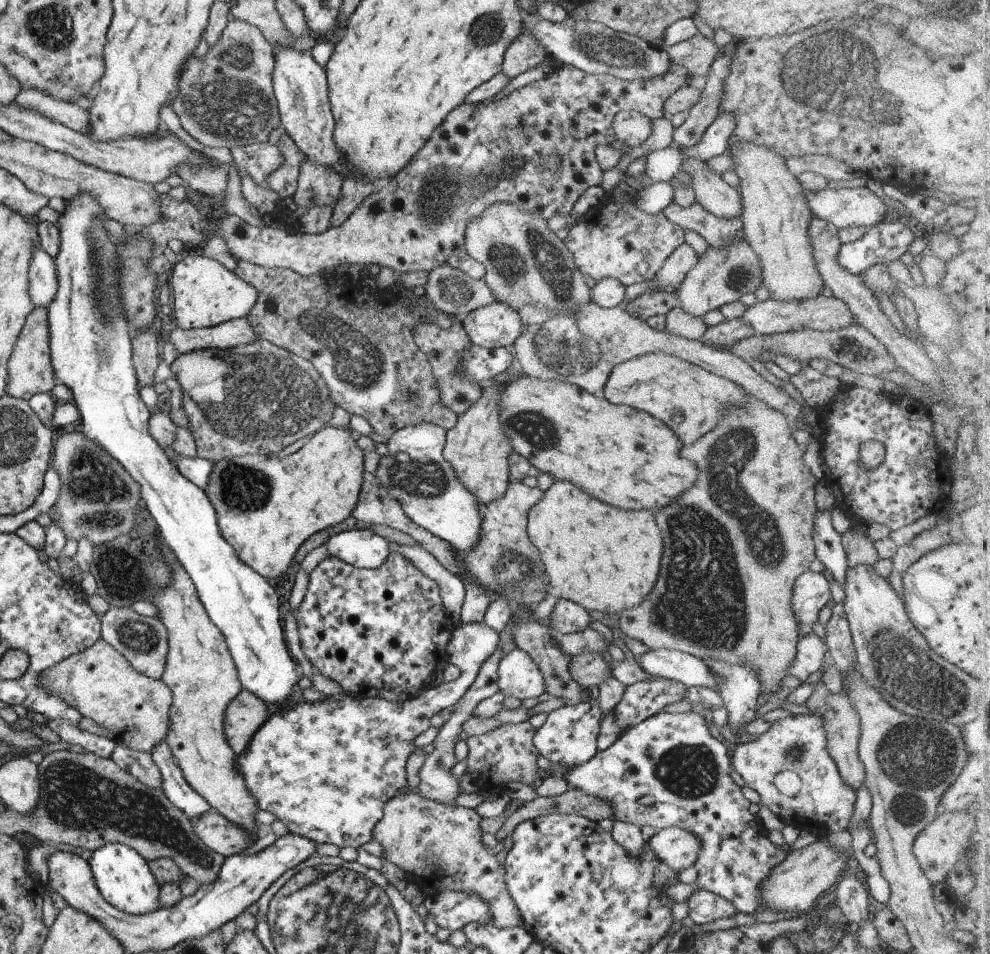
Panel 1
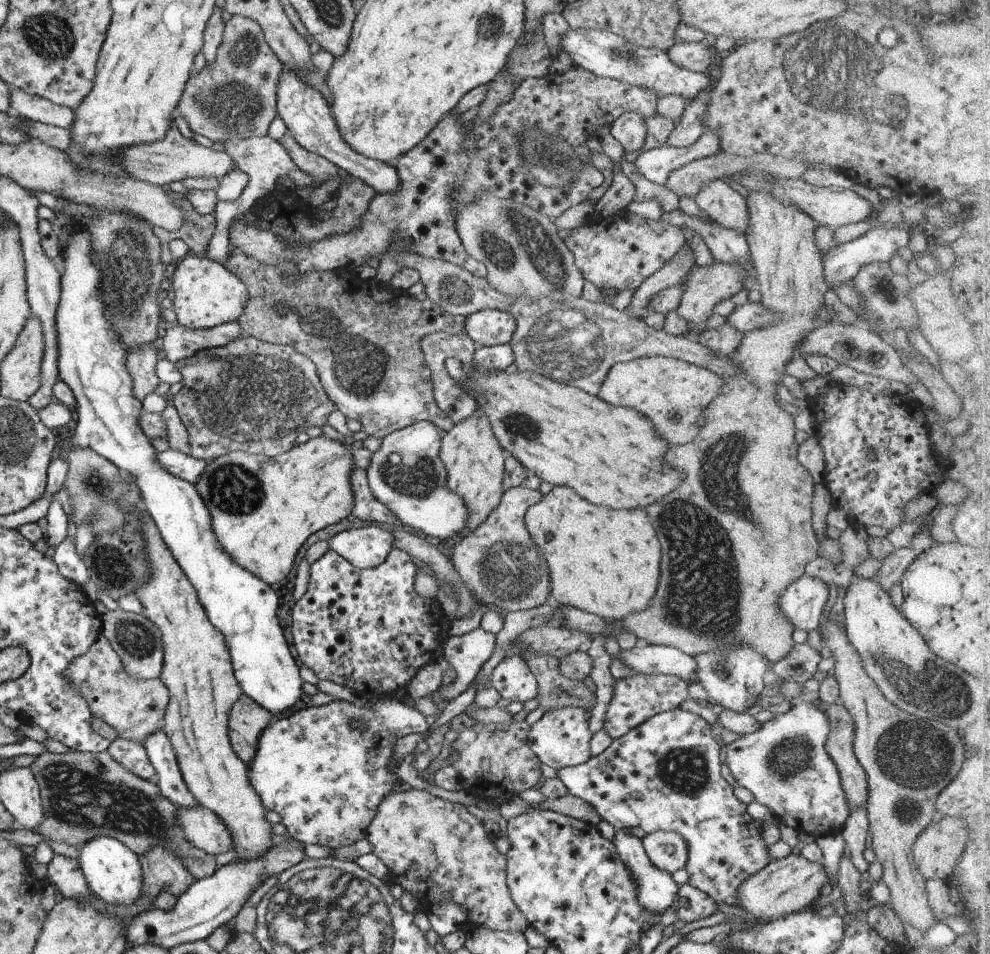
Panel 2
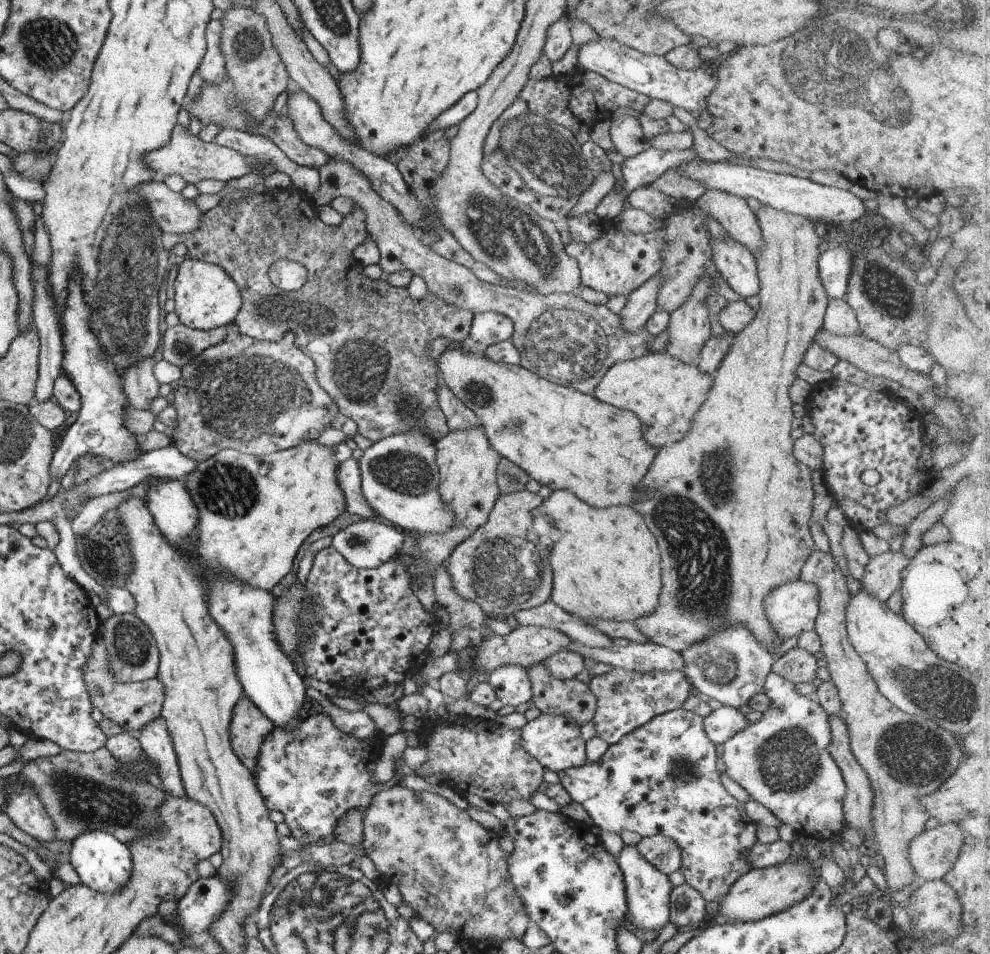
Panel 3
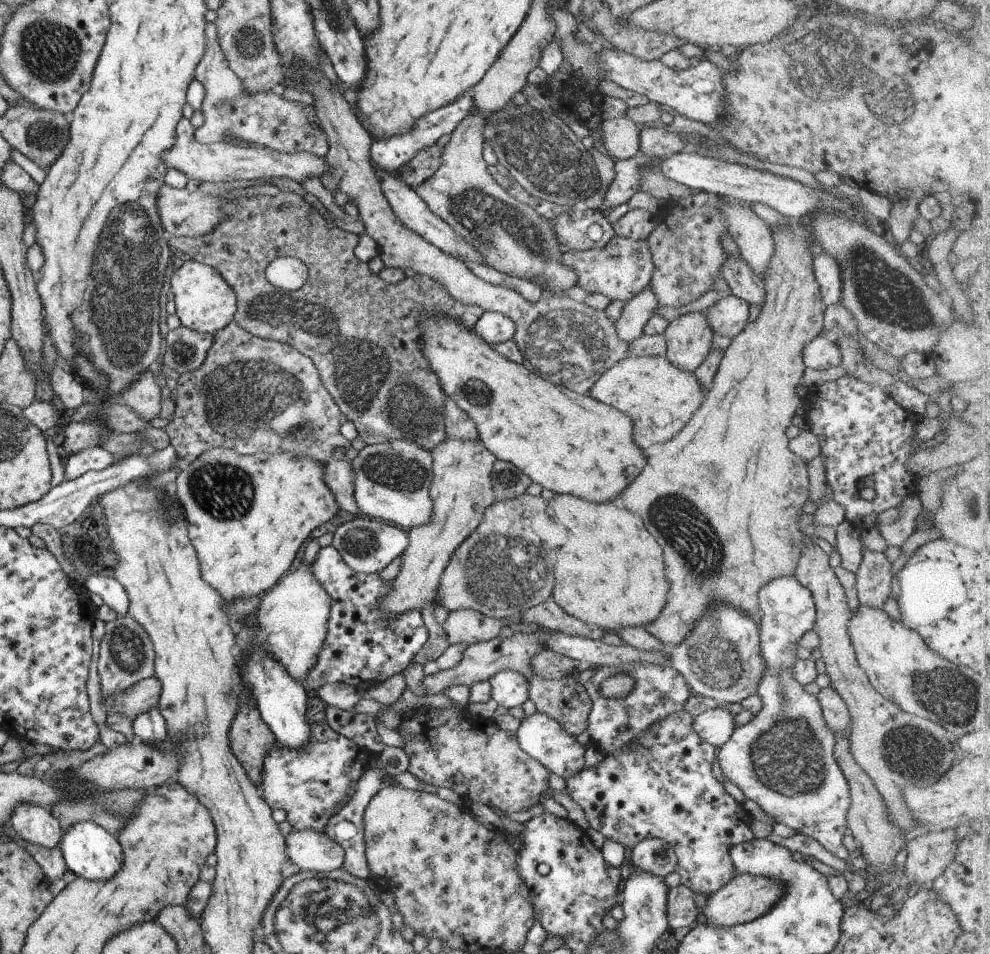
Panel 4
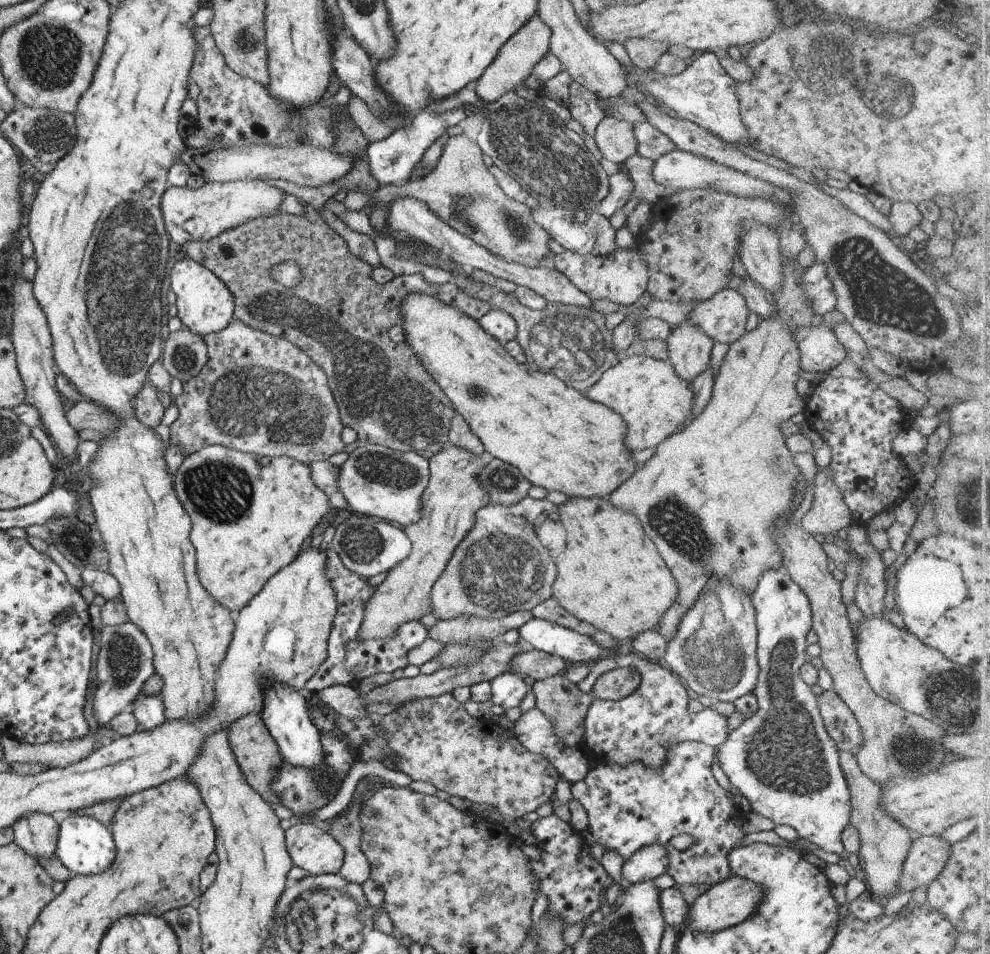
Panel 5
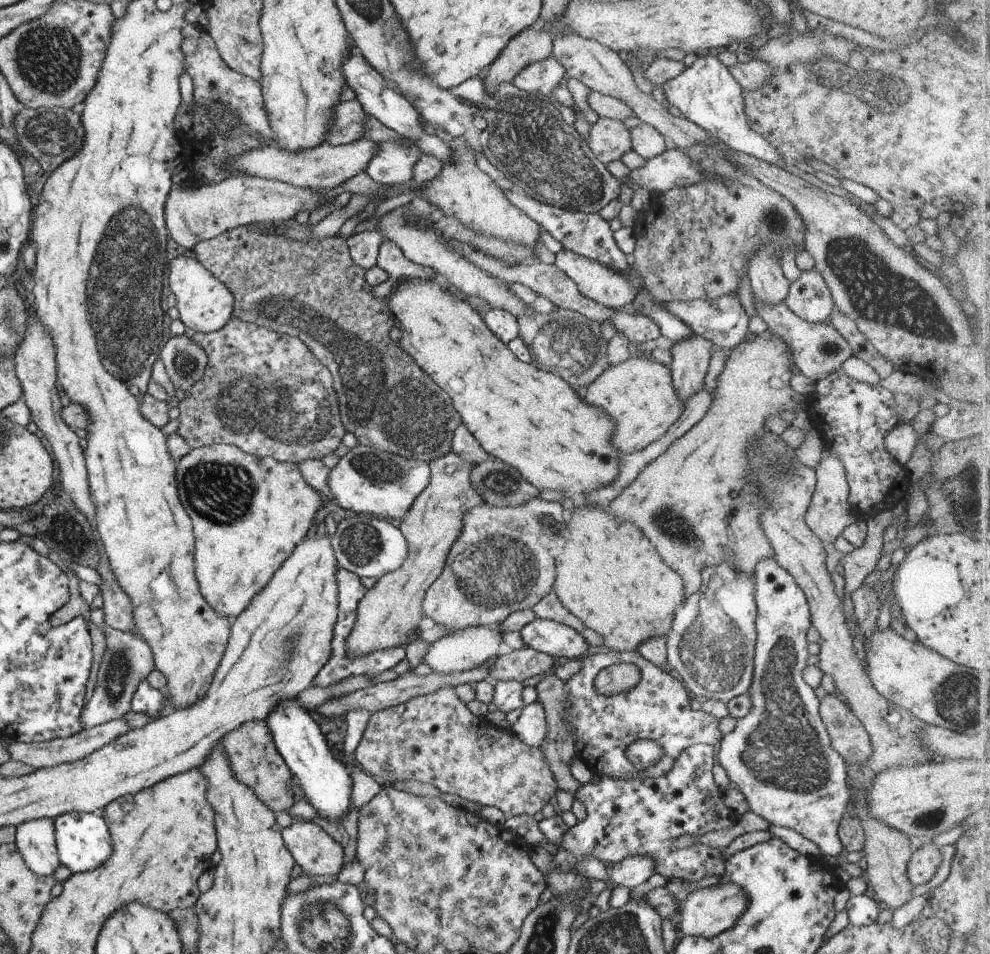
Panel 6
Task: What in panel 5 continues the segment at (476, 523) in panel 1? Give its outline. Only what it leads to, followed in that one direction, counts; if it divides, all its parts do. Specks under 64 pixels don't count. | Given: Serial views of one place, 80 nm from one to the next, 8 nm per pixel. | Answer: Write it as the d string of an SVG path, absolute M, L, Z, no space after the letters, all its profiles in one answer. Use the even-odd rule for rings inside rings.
M360 444L339 468L337 486L349 510L387 522L397 522L399 526L419 520L422 514L421 495L430 473L428 460L419 453L414 450L391 450L381 444Z

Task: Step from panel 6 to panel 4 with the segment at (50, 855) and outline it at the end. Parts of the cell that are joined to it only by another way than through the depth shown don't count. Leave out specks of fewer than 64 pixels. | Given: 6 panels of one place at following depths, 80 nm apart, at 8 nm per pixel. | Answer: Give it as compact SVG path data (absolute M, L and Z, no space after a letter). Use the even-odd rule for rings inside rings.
M20 802L11 810L7 820L25 841L45 848L53 848L62 830L57 819L45 807L35 803Z

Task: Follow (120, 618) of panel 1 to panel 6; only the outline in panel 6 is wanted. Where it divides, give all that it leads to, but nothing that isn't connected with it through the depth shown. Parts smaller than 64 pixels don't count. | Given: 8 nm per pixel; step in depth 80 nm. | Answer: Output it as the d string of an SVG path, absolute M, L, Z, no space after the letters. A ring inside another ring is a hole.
M103 628L105 650L96 674L95 687L85 708L81 709L79 720L83 728L94 727L119 719L130 710L130 700L138 684L154 669L149 645L133 631Z

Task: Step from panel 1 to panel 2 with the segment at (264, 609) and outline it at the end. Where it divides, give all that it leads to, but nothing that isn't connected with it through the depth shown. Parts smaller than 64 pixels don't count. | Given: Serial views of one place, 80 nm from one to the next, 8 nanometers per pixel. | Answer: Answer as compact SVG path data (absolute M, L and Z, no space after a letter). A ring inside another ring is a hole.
M77 228L70 232L66 245L62 248L62 254L59 254L56 260L60 272L60 293L54 312L56 369L58 379L73 393L75 399L73 409L77 413L73 435L67 444L74 447L89 447L99 456L106 458L111 466L133 477L133 482L140 490L139 495L143 500L146 514L156 524L156 530L159 531L165 546L171 551L179 568L195 588L197 598L205 608L205 616L224 636L233 674L242 693L250 696L253 702L268 710L273 717L274 714L279 716L283 710L289 710L297 702L301 694L302 680L283 639L282 628L277 623L278 618L275 614L277 596L266 582L260 581L254 574L236 565L216 541L211 528L211 515L194 484L168 473L158 463L157 452L138 423L142 413L142 403L135 398L132 391L131 375L126 367L126 348L107 320L104 302L99 298L102 274L100 268L92 261L93 254L92 238L88 230Z

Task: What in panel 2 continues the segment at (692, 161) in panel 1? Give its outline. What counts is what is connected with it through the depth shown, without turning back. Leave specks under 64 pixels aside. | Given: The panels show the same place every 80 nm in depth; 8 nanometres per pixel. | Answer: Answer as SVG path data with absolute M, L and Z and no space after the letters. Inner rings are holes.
M714 179L702 184L693 198L701 212L711 220L725 228L741 231L744 236L749 232L745 199L723 180Z

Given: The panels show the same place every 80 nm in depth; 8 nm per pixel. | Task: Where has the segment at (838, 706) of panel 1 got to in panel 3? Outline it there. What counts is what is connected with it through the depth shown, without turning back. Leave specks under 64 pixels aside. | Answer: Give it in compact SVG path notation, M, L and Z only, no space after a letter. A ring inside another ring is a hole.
M827 714L827 718L830 724L830 741L824 751L835 761L846 788L842 800L844 821L846 822L846 826L859 829L864 834L865 840L865 835L868 835L867 830L870 829L870 806L872 805L873 798L870 782L868 781L865 771L859 766L859 763L855 760L855 757L850 751L848 732L843 715Z

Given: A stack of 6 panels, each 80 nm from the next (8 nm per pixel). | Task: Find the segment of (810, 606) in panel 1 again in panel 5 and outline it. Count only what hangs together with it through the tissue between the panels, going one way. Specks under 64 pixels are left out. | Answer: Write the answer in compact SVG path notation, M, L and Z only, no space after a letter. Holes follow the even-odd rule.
M770 570L760 574L758 583L752 594L752 605L754 606L754 619L756 624L756 659L758 662L758 677L753 687L752 693L755 695L758 707L755 714L747 717L736 729L729 731L727 738L717 748L716 761L720 766L723 774L727 776L730 786L739 790L739 795L745 797L749 801L749 806L754 813L760 814L771 820L774 825L784 824L791 826L798 834L798 838L803 838L811 844L821 848L825 852L833 852L833 854L842 855L845 851L841 846L841 832L848 825L848 816L850 813L850 792L843 776L842 770L838 763L838 750L834 740L827 734L820 712L818 710L817 696L811 693L809 687L799 678L799 667L808 659L805 654L805 634L812 628L812 616L810 606L805 593L789 578L785 570Z

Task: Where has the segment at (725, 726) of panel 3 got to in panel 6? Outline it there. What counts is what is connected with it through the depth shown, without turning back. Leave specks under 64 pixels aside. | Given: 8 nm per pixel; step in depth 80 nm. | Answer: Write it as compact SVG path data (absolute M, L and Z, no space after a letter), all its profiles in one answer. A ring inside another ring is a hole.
M593 649L579 659L580 670L568 681L563 681L568 690L570 708L565 720L574 730L576 756L593 773L625 777L635 774L639 778L655 778L665 774L673 764L673 759L693 743L705 743L712 747L723 738L719 733L719 720L702 710L694 711L689 707L690 693L680 678L669 669L659 668L644 659L637 650L611 651ZM629 663L638 668L638 683L627 692L603 696L595 692L595 675L605 667ZM636 740L656 742L662 753L657 762L643 770L636 771L626 757L627 746Z

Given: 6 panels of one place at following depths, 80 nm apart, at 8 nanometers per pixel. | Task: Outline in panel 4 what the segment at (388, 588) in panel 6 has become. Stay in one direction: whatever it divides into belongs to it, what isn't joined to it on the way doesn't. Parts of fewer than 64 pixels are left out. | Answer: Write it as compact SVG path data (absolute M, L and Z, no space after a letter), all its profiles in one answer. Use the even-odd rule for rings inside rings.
M445 438L430 450L432 462L432 479L429 487L432 500L431 520L406 532L408 538L407 548L402 554L402 565L399 574L390 580L390 592L382 596L378 609L384 617L401 614L408 610L421 610L427 602L434 602L438 580L453 551L465 538L475 530L482 520L482 513L494 502L494 492L490 483L490 472L495 456L491 454L483 443L477 439Z

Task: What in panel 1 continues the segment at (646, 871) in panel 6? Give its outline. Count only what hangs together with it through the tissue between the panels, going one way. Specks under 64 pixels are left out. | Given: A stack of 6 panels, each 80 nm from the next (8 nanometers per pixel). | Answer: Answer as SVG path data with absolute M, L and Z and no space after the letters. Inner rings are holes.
M677 827L656 831L647 844L661 862L677 872L693 865L700 850L700 840L692 832Z

